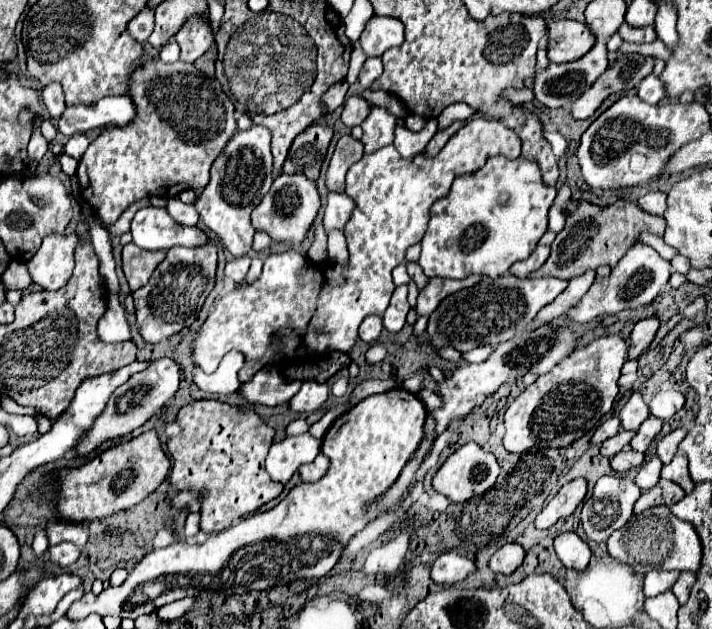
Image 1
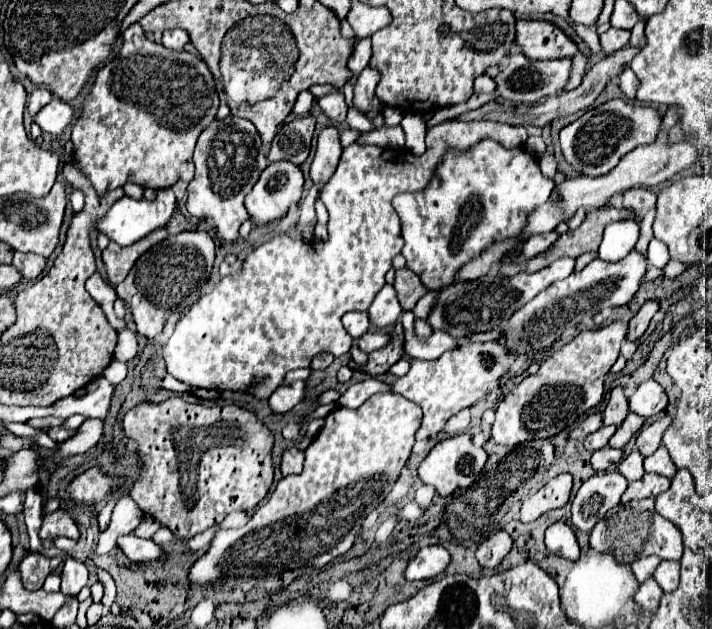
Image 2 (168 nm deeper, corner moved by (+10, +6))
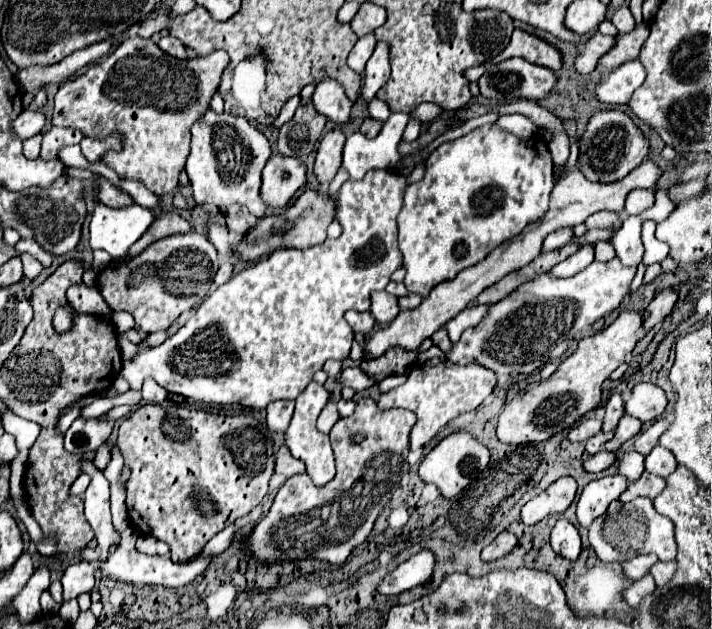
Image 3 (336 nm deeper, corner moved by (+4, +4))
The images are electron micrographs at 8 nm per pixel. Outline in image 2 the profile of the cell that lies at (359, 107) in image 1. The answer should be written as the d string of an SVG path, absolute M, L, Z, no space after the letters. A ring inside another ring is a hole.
M340 90L336 92L330 92L322 98L318 98L318 106L322 108L322 112L330 118L330 120L336 120L336 122L344 122L346 120L346 102L344 102L344 94Z

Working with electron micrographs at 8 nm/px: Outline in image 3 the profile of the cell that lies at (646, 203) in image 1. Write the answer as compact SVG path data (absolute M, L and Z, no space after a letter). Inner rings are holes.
M634 190L626 198L626 214L642 214L654 204L654 190Z

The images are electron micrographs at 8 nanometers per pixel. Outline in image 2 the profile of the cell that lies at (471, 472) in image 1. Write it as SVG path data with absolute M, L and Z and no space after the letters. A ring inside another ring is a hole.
M458 434L458 436L438 442L430 450L430 454L418 466L418 476L424 484L434 486L440 496L450 496L456 488L466 488L468 484L472 484L476 480L476 476L480 474L480 470L484 468L486 460L488 460L488 456L486 456L484 448L474 446L474 442L468 434Z

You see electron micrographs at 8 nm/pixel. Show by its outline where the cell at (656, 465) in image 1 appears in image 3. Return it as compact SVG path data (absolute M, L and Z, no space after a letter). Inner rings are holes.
M632 450L632 452L626 452L624 454L624 460L620 462L620 474L624 474L630 482L634 482L634 480L638 480L640 476L642 476L642 472L646 470L644 468L644 456L642 454L638 454L636 450Z

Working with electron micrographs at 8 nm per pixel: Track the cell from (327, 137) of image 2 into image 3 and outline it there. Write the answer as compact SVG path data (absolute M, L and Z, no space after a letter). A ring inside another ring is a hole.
M332 130L320 140L314 174L316 174L316 178L318 178L318 182L322 186L328 186L334 180L336 172L340 170L344 140L346 138L344 138L344 134L340 130Z

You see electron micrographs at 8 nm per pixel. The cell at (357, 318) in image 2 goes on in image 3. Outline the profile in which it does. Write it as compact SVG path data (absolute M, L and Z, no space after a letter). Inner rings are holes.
M350 310L350 312L344 314L344 318L350 324L350 328L354 332L360 332L360 334L368 334L374 328L374 324L376 324L370 312L352 312Z

